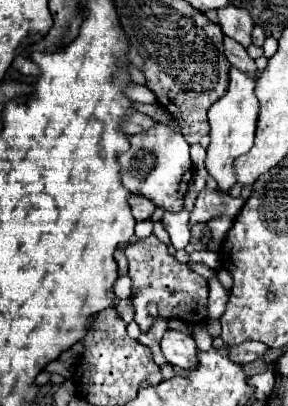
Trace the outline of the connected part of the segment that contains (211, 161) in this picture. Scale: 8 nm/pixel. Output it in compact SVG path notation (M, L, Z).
M232 66L230 84L228 84L224 98L214 102L208 110L212 142L206 154L206 170L210 172L210 176L216 178L222 192L228 192L234 184L234 168L232 168L234 158L246 154L254 144L254 132L256 132L256 122L258 122L258 112L260 112L260 102L254 94L254 82L256 82L254 76L244 74L242 70Z

